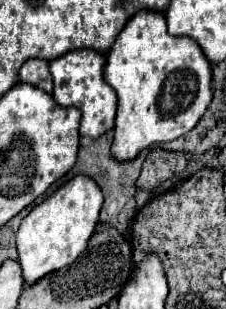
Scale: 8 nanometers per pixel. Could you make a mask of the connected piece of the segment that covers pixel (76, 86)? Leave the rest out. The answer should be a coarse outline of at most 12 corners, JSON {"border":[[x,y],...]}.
{"border":[[69,51],[49,63],[53,99],[81,111],[79,133],[113,129],[117,95],[105,57]]}

